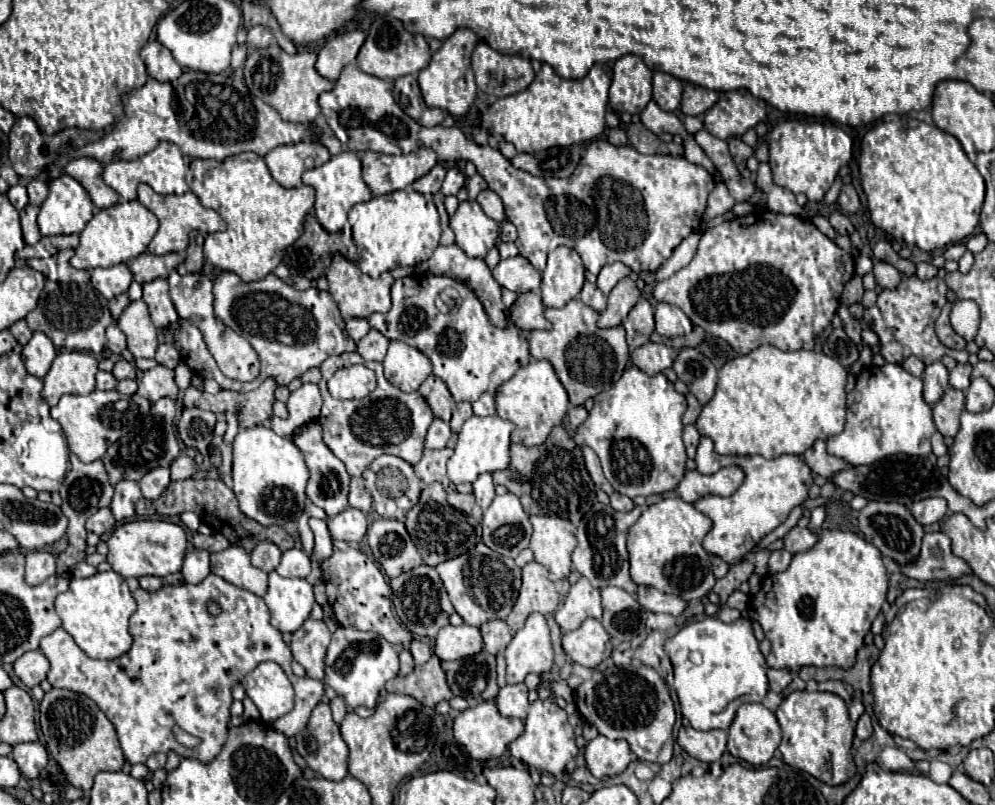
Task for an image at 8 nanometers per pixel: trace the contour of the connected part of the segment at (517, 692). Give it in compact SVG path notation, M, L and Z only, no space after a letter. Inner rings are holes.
M515 684L515 686L503 686L495 698L497 708L503 716L507 718L525 718L527 716L527 708L530 703L528 701L528 688L525 684Z

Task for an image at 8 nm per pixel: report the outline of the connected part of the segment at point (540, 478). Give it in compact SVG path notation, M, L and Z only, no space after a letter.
M561 426L553 428L541 446L529 448L523 444L511 444L511 464L501 472L493 472L493 480L519 496L527 514L561 516L573 524L577 524L595 502L595 486L585 470L581 448Z

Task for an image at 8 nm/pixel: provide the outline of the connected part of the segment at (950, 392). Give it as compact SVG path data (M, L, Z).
M947 388L943 398L933 406L933 420L943 436L955 436L959 432L959 416L965 408L965 394L955 388Z

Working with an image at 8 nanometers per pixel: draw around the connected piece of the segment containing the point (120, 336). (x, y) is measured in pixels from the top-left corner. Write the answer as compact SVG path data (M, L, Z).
M111 324L111 326L107 328L107 348L109 348L113 354L121 354L121 352L127 348L125 334L119 330L117 324Z

